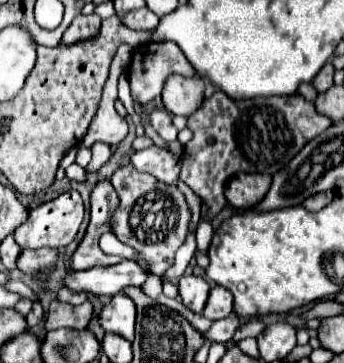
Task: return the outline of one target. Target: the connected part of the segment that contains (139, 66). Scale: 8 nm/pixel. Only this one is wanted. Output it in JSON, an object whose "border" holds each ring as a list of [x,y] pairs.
{"border":[[[161,41],[141,45],[133,51],[131,67],[129,67],[129,85],[131,95],[141,105],[151,103],[157,95],[161,95],[163,83],[169,75],[195,77],[197,71],[191,63],[181,55],[181,49],[173,41]]]}

